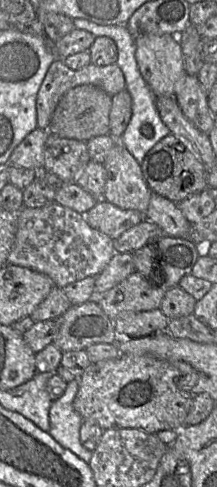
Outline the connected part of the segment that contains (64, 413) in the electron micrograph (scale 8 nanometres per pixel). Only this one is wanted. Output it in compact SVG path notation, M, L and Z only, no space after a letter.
M78 379L68 382L63 395L52 401L49 410L49 434L62 447L88 463L92 452L80 443L80 426L83 419L73 407L78 388Z

